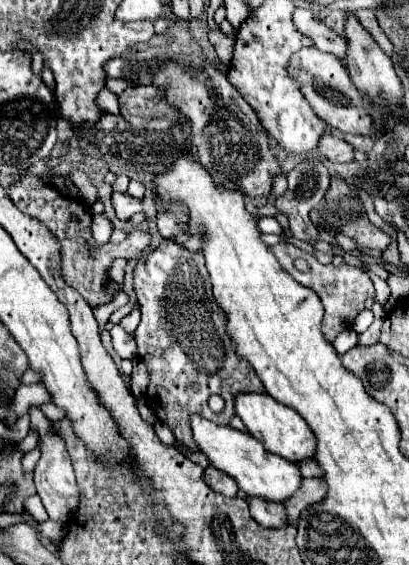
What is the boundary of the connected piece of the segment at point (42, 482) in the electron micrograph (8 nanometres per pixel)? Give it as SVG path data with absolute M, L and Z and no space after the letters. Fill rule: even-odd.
M31 405L27 413L31 419L31 429L35 429L39 435L39 449L41 449L41 459L33 471L37 495L41 497L49 519L65 523L69 519L69 513L73 513L73 509L77 509L77 497L79 497L77 485L75 485L75 475L73 475L73 465L71 465L69 453L65 449L65 441L61 441L61 435L55 431L53 423L45 417L45 413L37 405Z

